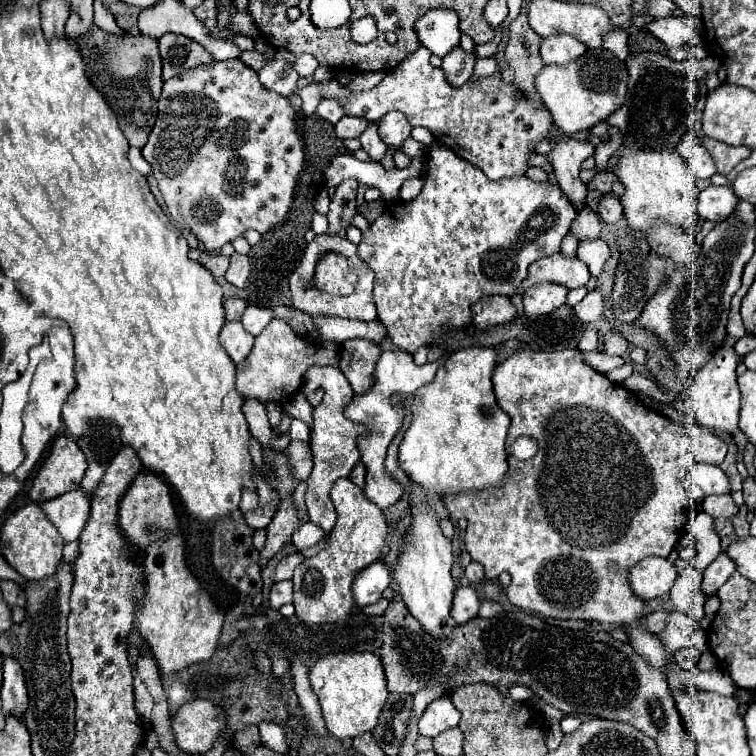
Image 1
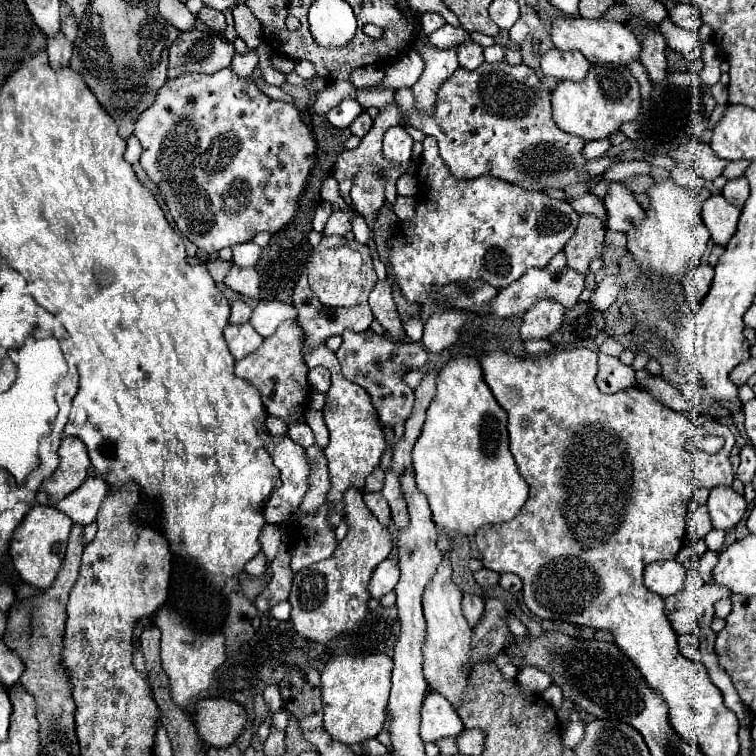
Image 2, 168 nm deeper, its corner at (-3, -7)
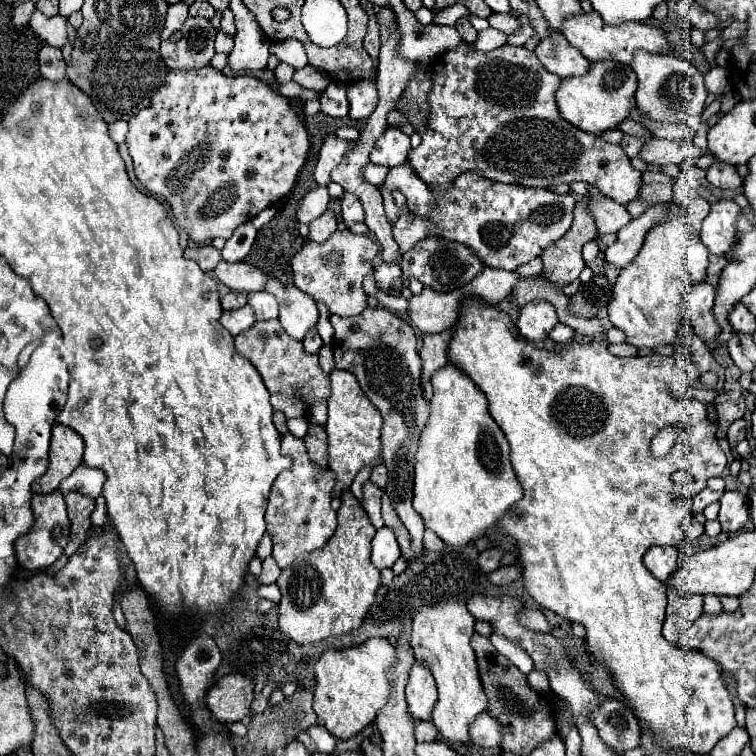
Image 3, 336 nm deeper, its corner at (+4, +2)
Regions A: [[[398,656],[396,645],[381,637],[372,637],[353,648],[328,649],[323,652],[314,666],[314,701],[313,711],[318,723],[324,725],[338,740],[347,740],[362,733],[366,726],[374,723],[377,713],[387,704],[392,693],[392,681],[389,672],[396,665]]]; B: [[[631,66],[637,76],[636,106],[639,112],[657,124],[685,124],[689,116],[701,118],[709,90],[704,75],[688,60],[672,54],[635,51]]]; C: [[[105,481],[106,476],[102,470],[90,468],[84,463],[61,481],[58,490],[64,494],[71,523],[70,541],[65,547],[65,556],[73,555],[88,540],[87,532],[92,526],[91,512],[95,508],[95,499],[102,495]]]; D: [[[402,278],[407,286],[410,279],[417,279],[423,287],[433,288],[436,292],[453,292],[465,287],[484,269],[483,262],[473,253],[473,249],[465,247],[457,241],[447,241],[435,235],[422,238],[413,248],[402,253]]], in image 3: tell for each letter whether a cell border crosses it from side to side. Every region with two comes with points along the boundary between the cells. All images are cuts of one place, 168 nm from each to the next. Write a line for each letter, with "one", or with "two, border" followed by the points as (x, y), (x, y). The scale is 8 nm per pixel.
A: one
B: one
C: two, border (64, 495), (69, 490), (75, 490), (94, 499)
D: one

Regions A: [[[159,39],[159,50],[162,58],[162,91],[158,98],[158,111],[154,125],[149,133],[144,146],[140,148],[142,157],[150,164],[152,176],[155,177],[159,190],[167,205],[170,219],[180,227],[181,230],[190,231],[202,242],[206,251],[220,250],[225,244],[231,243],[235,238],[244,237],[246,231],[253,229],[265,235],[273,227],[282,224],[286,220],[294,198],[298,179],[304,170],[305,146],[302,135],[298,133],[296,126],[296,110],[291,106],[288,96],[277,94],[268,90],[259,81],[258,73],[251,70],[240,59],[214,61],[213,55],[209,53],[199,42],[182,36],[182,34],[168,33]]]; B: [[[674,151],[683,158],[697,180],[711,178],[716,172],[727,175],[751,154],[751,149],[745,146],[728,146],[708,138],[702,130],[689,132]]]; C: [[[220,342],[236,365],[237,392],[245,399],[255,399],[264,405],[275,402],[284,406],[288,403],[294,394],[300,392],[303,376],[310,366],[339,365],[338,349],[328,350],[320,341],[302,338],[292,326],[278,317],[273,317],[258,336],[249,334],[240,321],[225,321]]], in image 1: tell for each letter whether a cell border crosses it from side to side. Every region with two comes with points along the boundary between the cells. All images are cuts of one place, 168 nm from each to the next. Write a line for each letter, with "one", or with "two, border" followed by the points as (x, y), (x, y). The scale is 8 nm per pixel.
A: two, border (213, 61), (195, 65), (164, 80)
B: two, border (698, 133), (701, 147), (713, 162), (713, 168), (716, 171)
C: two, border (256, 336), (246, 356), (235, 364)

